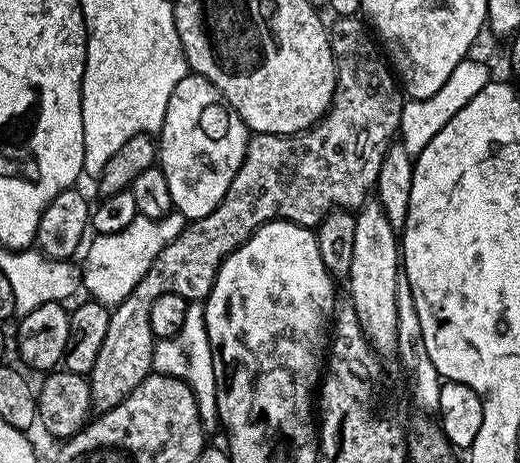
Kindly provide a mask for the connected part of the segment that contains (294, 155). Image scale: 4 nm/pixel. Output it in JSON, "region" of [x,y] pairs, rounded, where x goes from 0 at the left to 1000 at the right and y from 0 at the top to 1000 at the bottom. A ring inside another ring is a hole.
{"region":[[[648,37],[631,52],[633,95],[637,97],[637,114],[640,130],[648,136],[648,181],[644,184],[644,201],[640,203],[640,225],[627,240],[623,257],[606,274],[596,274],[592,283],[583,283],[567,292],[496,292],[481,289],[479,311],[471,324],[471,346],[467,356],[460,356],[460,365],[452,374],[452,382],[444,391],[444,400],[437,408],[437,417],[429,425],[429,434],[421,434],[417,449],[406,460],[398,460],[398,469],[388,473],[373,473],[358,479],[356,492],[344,503],[344,512],[337,512],[337,521],[329,521],[306,546],[306,555],[298,555],[298,564],[290,564],[290,581],[283,581],[283,590],[275,590],[275,600],[267,605],[267,616],[260,616],[260,624],[252,624],[252,633],[244,633],[244,641],[235,654],[223,657],[212,670],[210,691],[206,693],[206,719],[198,728],[198,745],[190,752],[190,771],[183,771],[183,788],[171,801],[167,812],[171,823],[171,847],[175,849],[175,866],[179,868],[177,886],[192,892],[196,888],[212,888],[221,883],[221,875],[229,875],[252,847],[260,840],[260,832],[267,832],[294,801],[294,745],[296,730],[290,719],[290,659],[298,654],[300,644],[313,641],[313,633],[337,633],[350,637],[354,646],[365,650],[392,650],[406,633],[406,624],[413,616],[413,598],[425,579],[425,566],[448,544],[460,529],[467,529],[467,521],[475,521],[488,508],[494,497],[508,486],[519,482],[525,473],[550,473],[562,482],[573,482],[585,490],[608,492],[617,479],[625,458],[638,456],[648,449],[656,451],[690,451],[700,443],[702,432],[712,428],[713,415],[723,406],[725,384],[729,382],[729,356],[737,356],[737,339],[744,330],[748,311],[758,307],[760,294],[765,289],[769,270],[771,233],[775,225],[775,197],[767,186],[765,173],[760,168],[758,156],[752,151],[750,138],[744,134],[742,121],[733,119],[735,104],[729,99],[727,86],[721,82],[719,69],[702,60],[704,43],[694,37]]]}

